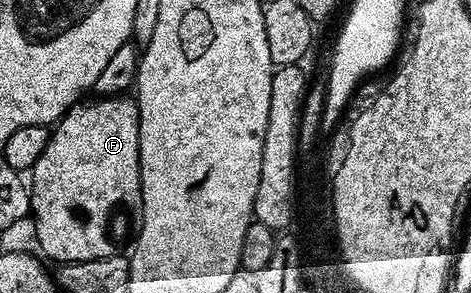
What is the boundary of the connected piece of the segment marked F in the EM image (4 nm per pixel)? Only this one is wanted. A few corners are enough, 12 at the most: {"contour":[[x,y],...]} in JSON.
{"contour":[[138,102],[72,106],[28,177],[54,263],[144,227]]}

